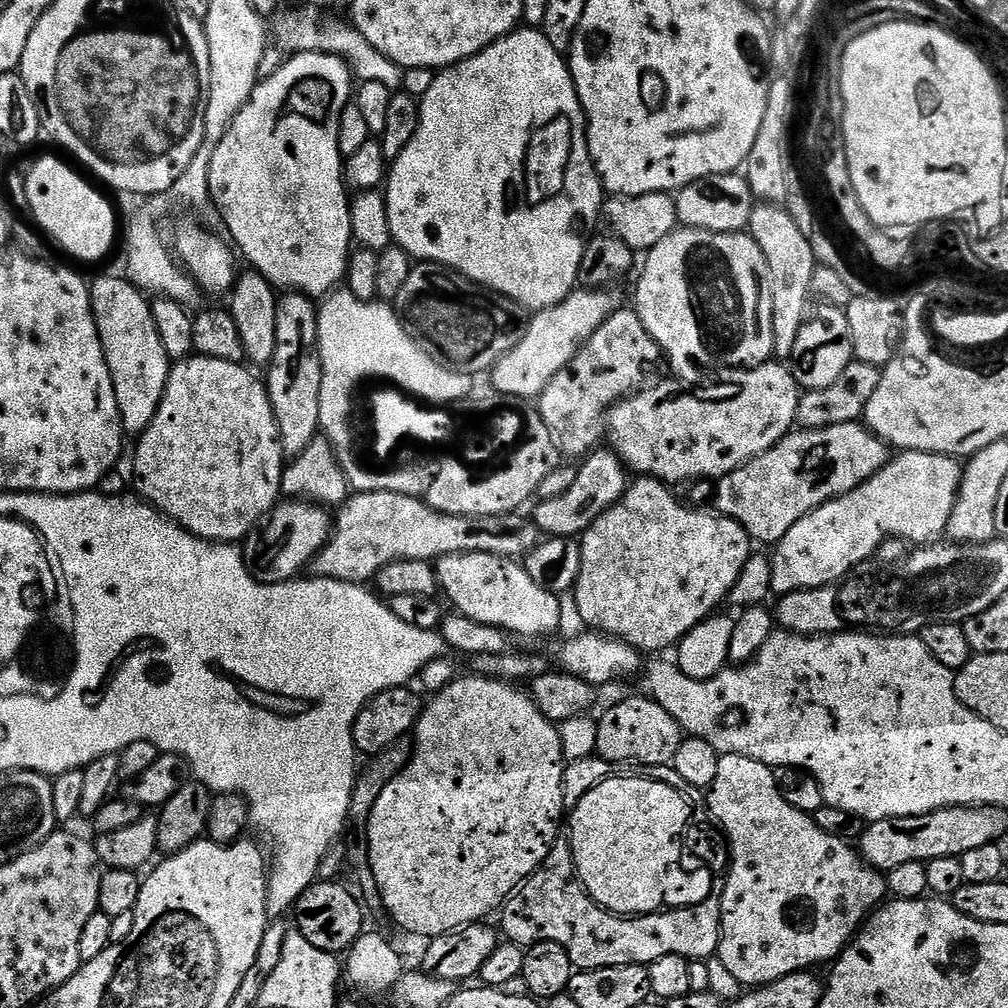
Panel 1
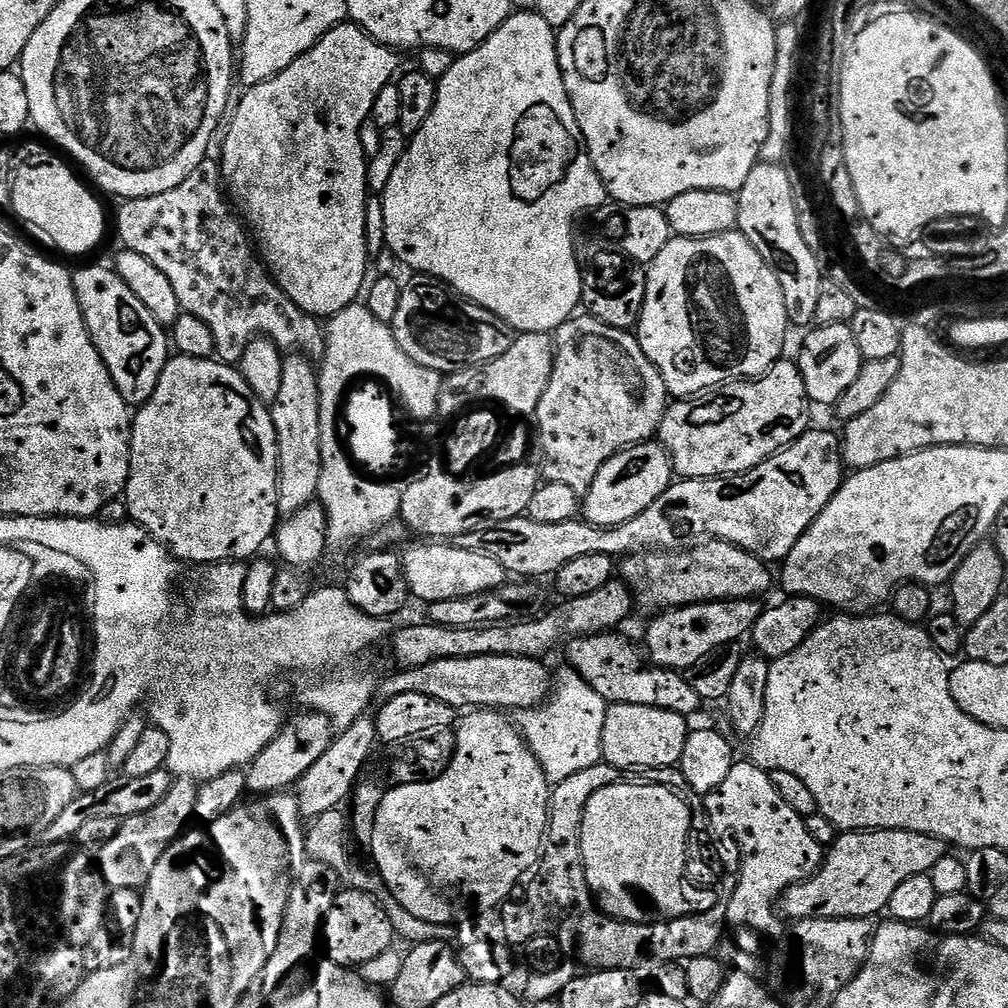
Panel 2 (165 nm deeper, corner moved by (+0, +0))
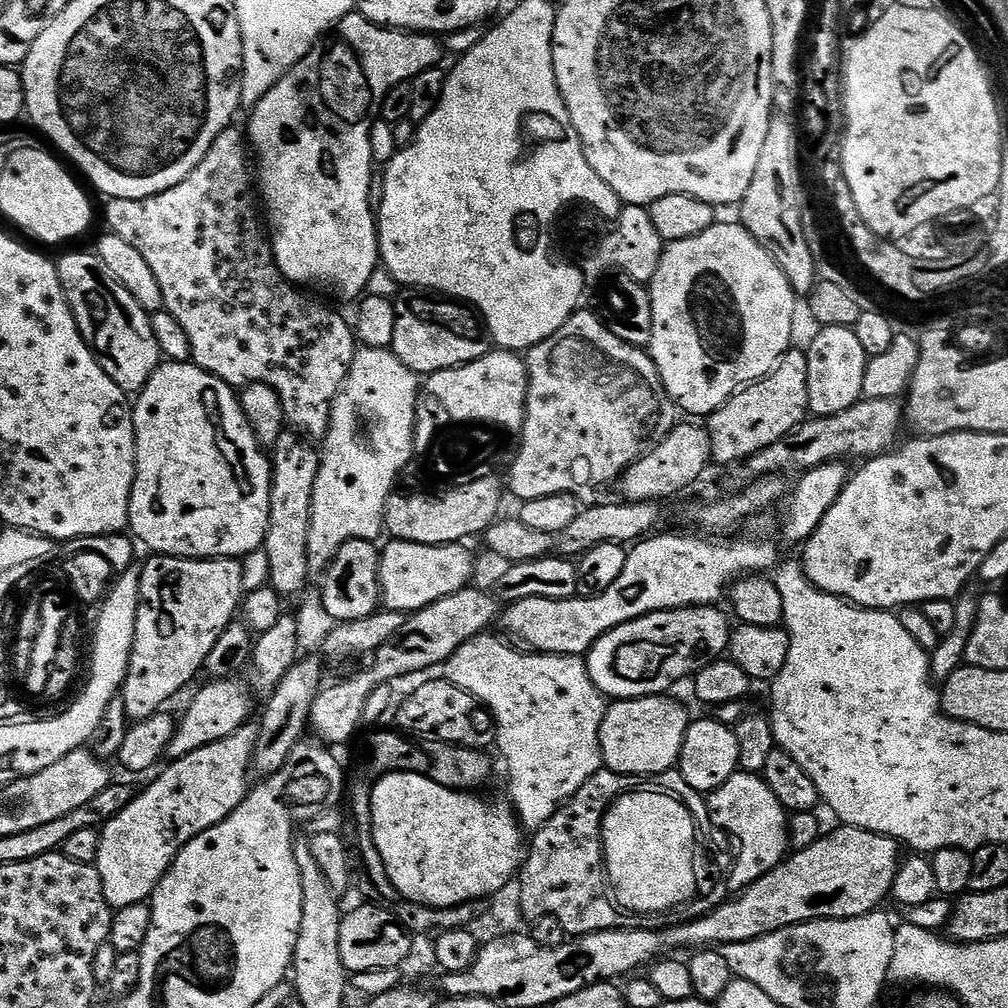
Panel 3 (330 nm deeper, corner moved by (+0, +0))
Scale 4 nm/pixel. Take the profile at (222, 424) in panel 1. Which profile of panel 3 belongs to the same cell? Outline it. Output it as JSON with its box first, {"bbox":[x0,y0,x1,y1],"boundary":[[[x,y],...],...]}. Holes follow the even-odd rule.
{"bbox":[128,362,272,560],"boundary":[[[191,362],[186,364],[161,363],[156,372],[148,379],[146,386],[140,389],[134,400],[132,413],[136,431],[136,477],[130,494],[128,507],[128,528],[131,535],[141,545],[145,544],[152,554],[161,556],[184,556],[187,560],[226,560],[245,558],[251,552],[259,553],[264,547],[266,530],[270,526],[270,490],[272,489],[272,461],[256,441],[254,430],[240,405],[240,397],[222,378],[210,374]]]}

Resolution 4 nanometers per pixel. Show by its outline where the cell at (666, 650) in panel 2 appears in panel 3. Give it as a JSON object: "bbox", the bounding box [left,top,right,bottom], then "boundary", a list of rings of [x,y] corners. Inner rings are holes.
{"bbox":[586,606,730,701],"boundary":[[[705,606],[652,612],[599,636],[586,653],[588,673],[594,686],[613,701],[633,700],[659,696],[672,690],[668,688],[679,680],[695,677],[728,651],[730,623],[720,610],[716,606]]]}

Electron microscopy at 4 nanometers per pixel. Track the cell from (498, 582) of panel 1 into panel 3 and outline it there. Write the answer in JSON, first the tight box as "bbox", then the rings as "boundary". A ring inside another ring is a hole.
{"bbox":[380,539,476,614],"boundary":[[[393,539],[387,543],[380,554],[380,603],[387,611],[415,614],[473,583],[476,560],[467,543],[419,544]]]}

